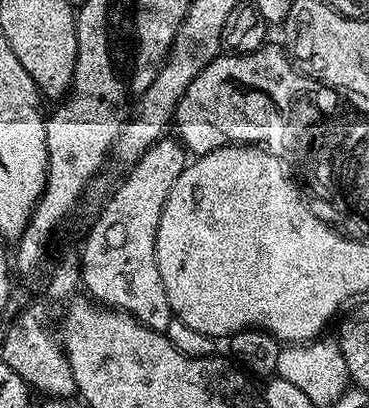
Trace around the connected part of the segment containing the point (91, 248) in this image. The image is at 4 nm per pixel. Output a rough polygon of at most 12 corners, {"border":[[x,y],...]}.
{"border":[[157,140],[82,244],[85,295],[157,332],[172,313],[156,230],[187,163]]}

